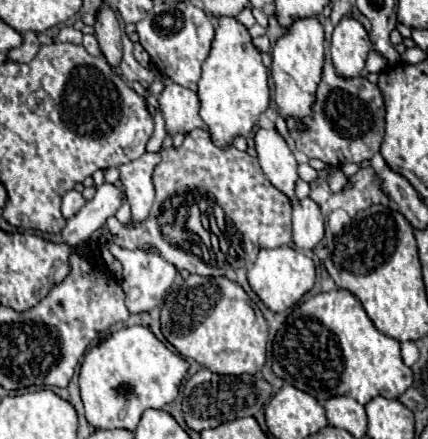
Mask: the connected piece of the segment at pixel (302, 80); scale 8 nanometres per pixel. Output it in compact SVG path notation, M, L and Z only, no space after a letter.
M296 18L272 48L272 78L276 84L276 104L282 118L304 118L314 104L314 92L324 64L324 28L318 18Z

